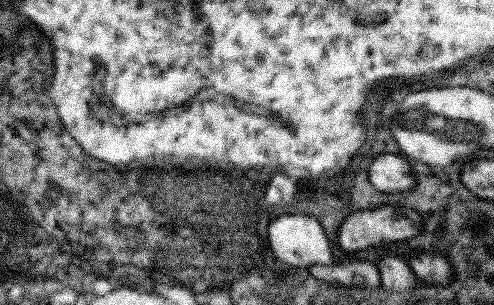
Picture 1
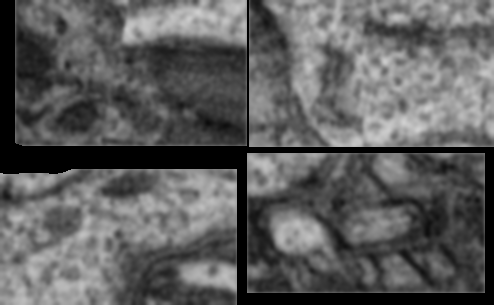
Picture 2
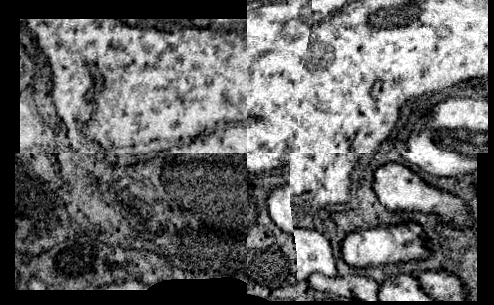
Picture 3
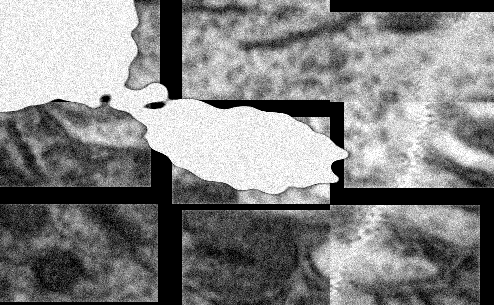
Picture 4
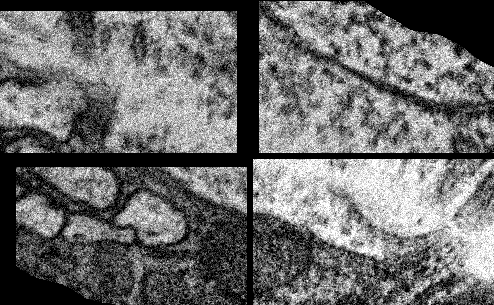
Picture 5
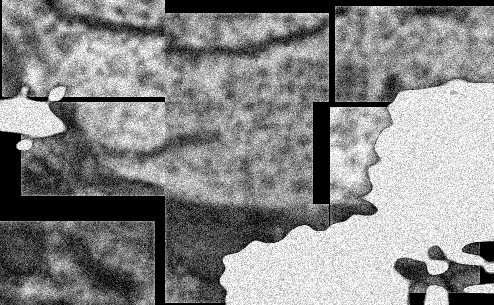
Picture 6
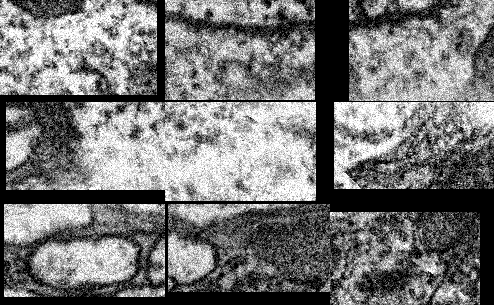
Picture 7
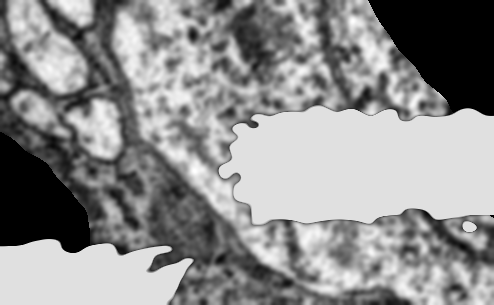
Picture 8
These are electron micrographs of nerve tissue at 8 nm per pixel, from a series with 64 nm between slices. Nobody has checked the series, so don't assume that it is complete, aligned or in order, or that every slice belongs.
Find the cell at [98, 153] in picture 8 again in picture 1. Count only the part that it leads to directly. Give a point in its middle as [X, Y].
[296, 240]

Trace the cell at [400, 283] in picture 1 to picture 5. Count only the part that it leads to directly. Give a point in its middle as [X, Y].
[35, 214]

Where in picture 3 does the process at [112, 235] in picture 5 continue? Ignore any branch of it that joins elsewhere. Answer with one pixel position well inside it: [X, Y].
[364, 290]

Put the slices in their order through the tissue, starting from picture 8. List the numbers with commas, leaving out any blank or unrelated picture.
8, 7, 6, 5, 4, 3, 2, 1

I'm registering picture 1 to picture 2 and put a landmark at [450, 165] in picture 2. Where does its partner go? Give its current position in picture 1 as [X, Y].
[456, 178]

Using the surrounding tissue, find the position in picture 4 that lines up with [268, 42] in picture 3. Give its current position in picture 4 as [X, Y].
[297, 72]

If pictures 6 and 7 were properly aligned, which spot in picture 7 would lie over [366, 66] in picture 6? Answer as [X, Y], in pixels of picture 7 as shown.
[133, 65]

